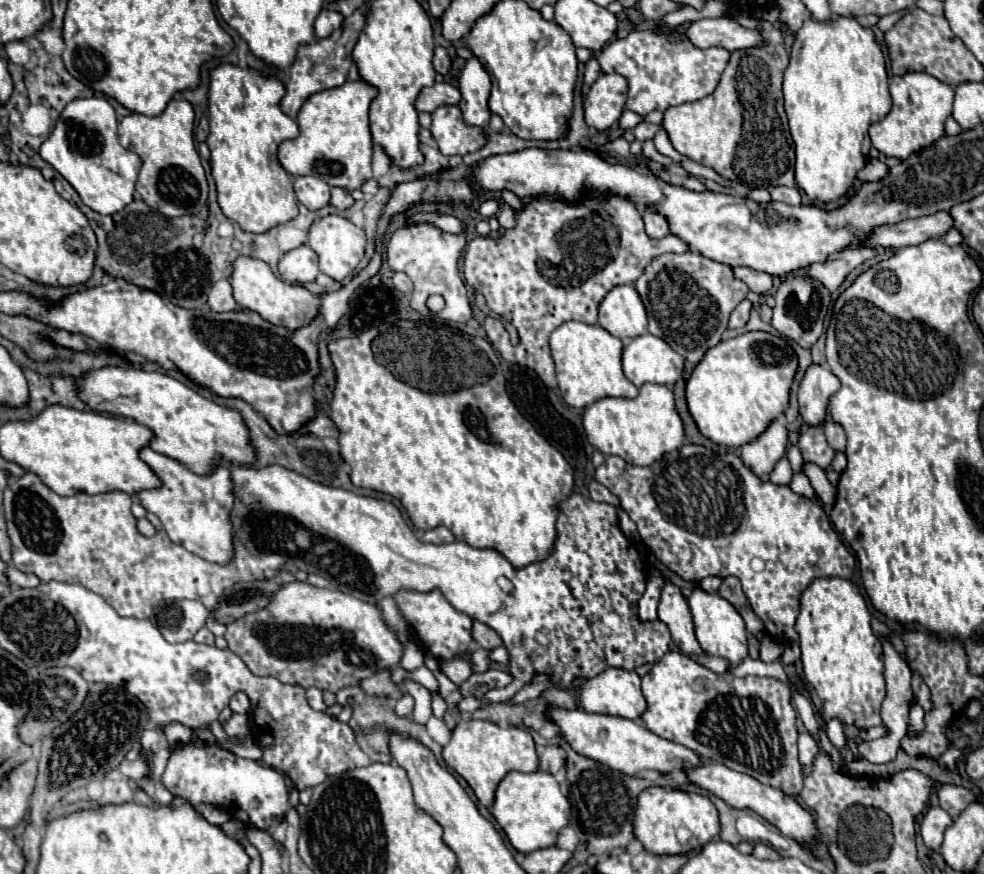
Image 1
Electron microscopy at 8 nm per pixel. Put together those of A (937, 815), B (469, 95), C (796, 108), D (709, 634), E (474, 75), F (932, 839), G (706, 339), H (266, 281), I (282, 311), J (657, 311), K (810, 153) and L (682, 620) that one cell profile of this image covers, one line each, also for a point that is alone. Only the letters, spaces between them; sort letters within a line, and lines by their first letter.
A F
B E
C K
D
G J
H I
L

